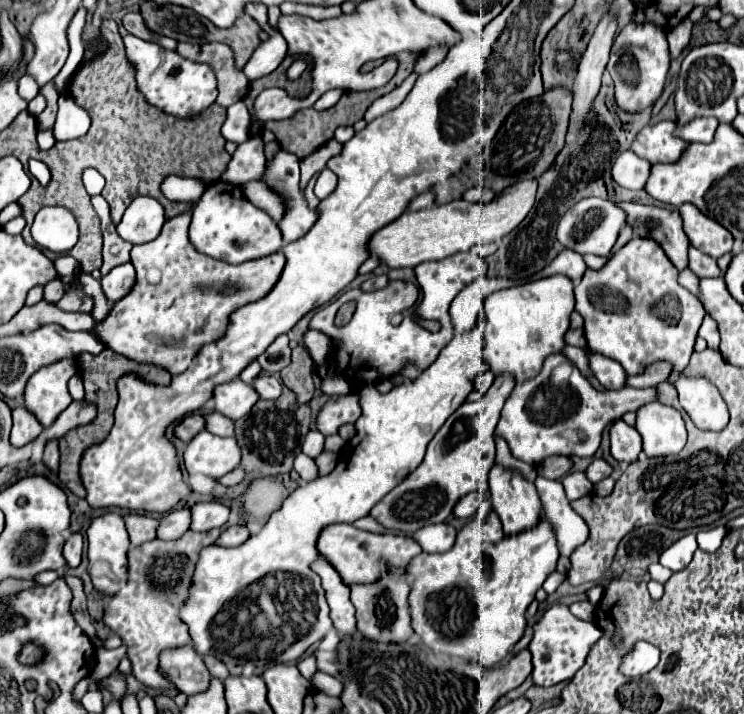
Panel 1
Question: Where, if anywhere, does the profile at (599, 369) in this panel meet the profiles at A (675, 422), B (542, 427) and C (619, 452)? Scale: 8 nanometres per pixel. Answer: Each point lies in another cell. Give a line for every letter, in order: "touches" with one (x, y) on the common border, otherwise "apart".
A: apart
B: touches (616, 389)
C: apart

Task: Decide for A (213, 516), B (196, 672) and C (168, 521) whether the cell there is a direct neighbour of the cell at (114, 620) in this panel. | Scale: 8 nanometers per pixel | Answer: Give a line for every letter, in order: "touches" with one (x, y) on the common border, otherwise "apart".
A: touches (204, 531)
B: touches (166, 675)
C: touches (172, 539)

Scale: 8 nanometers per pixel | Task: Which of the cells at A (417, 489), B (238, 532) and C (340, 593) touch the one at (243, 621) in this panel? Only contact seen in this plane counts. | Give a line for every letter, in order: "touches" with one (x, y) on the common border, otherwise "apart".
A: touches (421, 460)
B: touches (233, 546)
C: touches (320, 579)

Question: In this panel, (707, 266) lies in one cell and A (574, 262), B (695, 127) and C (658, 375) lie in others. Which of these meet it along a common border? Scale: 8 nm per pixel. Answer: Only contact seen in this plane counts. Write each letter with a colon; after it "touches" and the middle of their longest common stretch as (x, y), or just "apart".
A: apart
B: apart
C: apart

